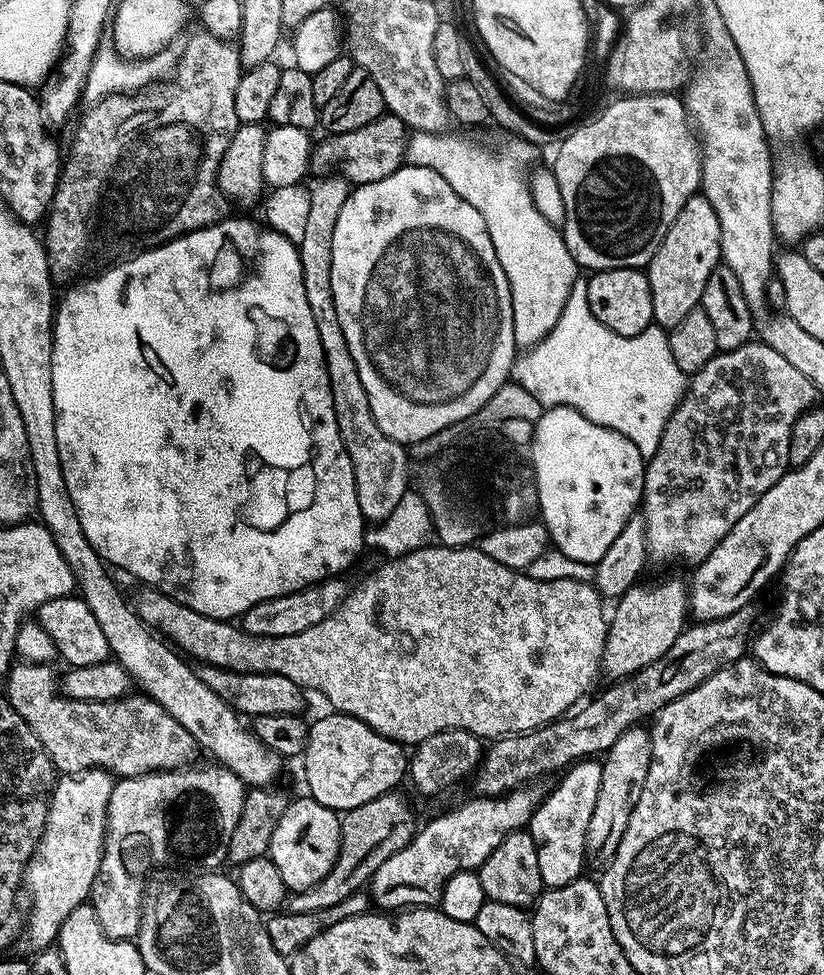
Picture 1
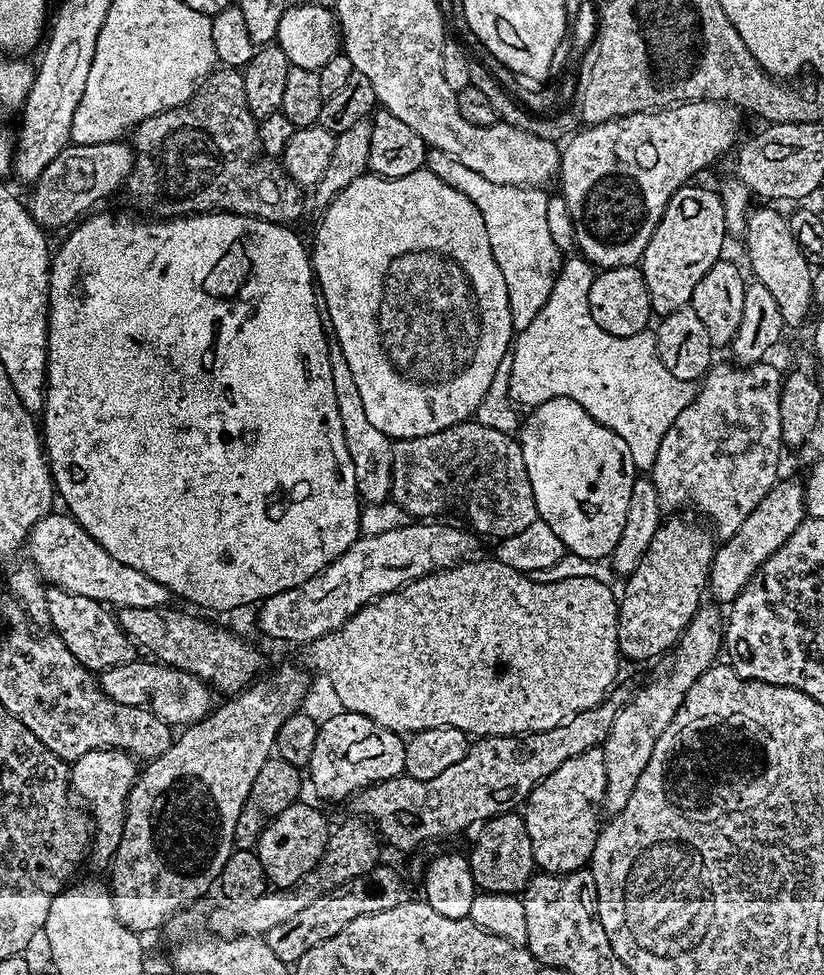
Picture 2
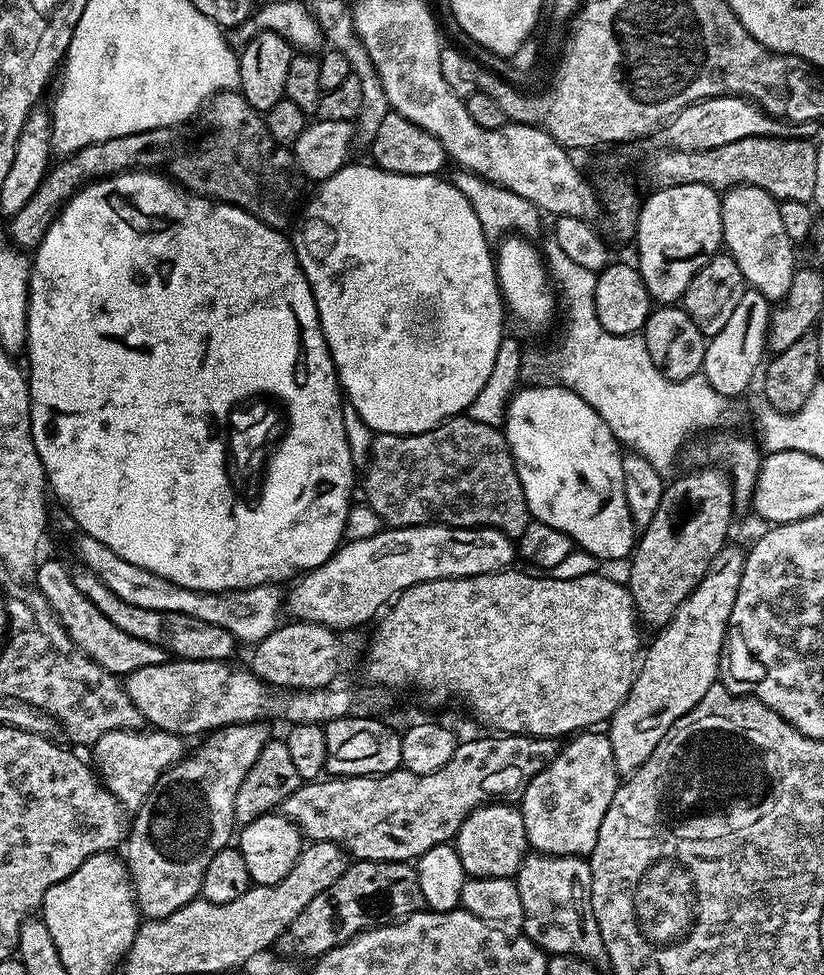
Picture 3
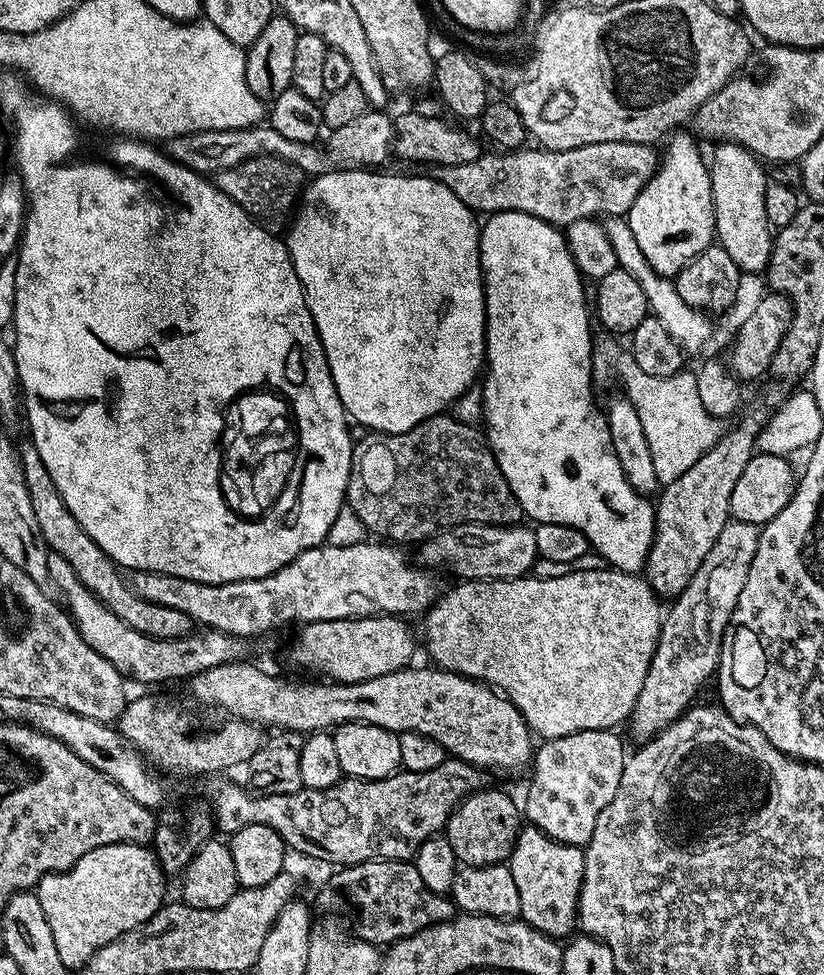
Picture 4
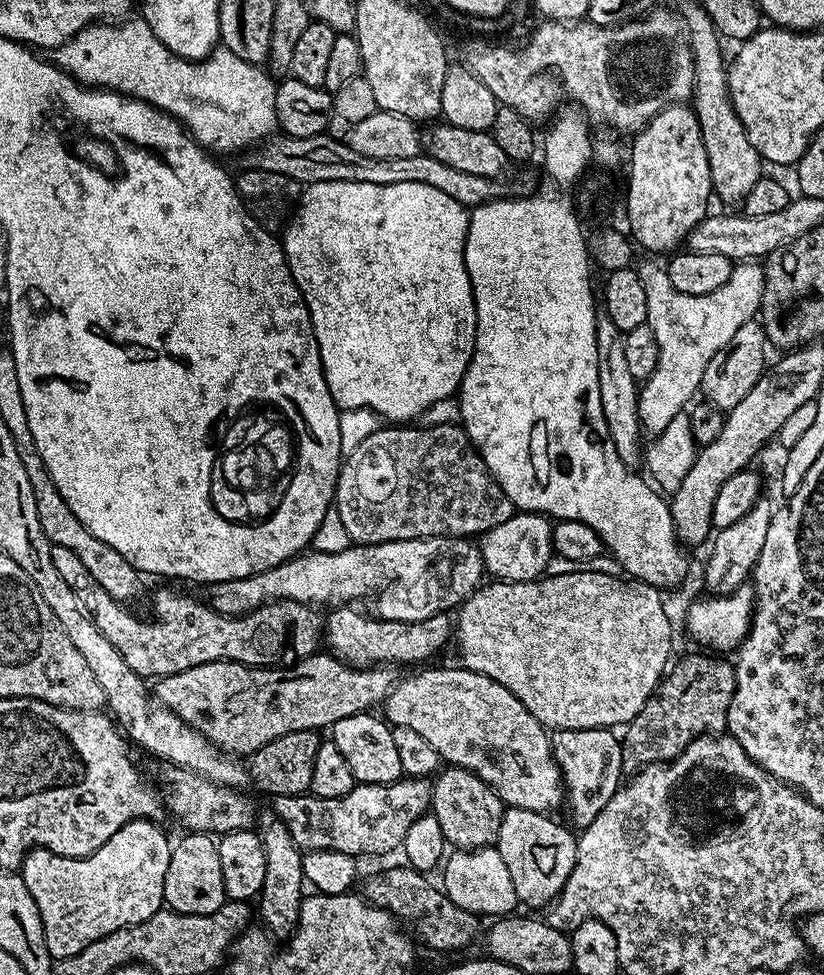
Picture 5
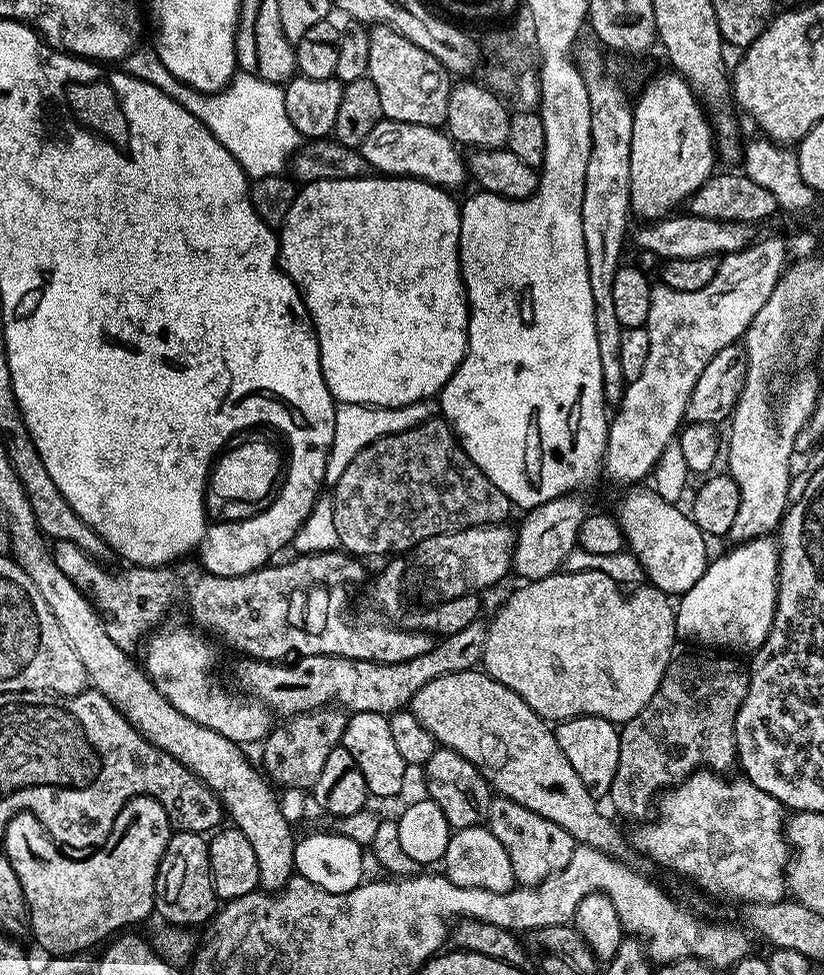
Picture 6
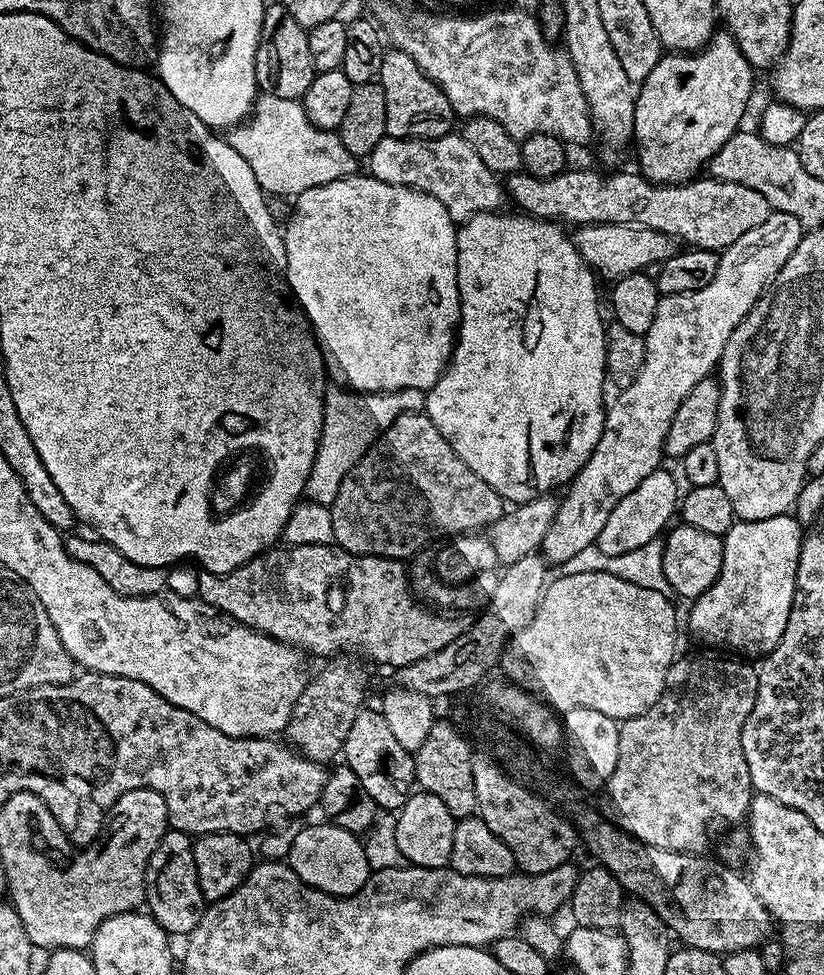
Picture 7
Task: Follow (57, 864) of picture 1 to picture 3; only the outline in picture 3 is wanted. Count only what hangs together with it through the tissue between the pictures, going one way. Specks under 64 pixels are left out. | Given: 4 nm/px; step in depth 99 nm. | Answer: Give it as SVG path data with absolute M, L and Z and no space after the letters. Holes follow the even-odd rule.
M110 730L96 739L91 745L90 752L96 759L94 771L100 777L101 784L114 794L125 809L135 810L142 806L142 802L154 790L160 775L167 768L183 760L186 755L185 737L175 736L169 732L159 730Z

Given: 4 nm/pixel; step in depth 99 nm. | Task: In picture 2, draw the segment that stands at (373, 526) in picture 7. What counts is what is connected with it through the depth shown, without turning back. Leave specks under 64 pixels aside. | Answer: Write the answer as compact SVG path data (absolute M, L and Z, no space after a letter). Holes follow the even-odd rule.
M475 418L434 434L395 441L391 499L412 518L440 518L443 512L457 512L468 520L473 533L496 536L497 541L526 530L538 518L519 439L502 430L490 430Z

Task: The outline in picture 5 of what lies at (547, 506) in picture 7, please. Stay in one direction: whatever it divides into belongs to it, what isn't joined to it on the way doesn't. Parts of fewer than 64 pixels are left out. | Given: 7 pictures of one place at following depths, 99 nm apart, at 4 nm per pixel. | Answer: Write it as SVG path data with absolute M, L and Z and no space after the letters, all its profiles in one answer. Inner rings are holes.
M431 536L425 540L395 540L381 544L353 544L338 554L322 554L315 550L293 556L285 564L274 566L265 572L247 576L241 580L227 580L207 585L206 602L223 616L247 616L263 604L293 600L309 606L348 606L360 602L364 595L372 596L371 611L382 620L398 622L422 622L439 612L451 613L459 609L485 579L484 559L479 547L463 536Z

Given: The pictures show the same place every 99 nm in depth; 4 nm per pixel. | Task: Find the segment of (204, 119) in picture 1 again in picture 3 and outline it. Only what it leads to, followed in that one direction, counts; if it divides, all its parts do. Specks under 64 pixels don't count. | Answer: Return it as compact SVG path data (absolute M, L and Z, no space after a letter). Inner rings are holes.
M239 91L219 92L207 105L206 116L207 112L208 124L216 131L212 144L189 156L177 155L170 164L171 179L195 196L233 204L272 228L287 229L301 203L300 187L306 184L305 177L296 167L295 156L268 133L265 117L255 112Z

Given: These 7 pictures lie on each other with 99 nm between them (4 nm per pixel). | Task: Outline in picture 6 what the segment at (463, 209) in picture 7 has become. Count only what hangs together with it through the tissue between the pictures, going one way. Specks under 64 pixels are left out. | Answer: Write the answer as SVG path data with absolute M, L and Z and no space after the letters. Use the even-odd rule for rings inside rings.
M382 118L358 151L366 158L369 169L387 177L419 178L445 190L456 190L466 180L466 160L463 155L460 157L461 149L447 131L439 127Z

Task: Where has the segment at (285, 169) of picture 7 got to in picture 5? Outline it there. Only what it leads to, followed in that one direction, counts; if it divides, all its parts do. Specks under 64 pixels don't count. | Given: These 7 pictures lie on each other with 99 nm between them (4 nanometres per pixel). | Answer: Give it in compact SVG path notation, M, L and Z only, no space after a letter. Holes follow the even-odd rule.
M143 18L132 19L89 24L73 40L68 40L62 47L55 49L56 67L69 72L81 84L122 92L125 96L132 96L135 100L160 108L180 121L188 129L192 139L216 154L236 151L239 153L241 150L251 149L277 131L274 110L277 81L261 65L242 62L238 54L223 46L213 48L211 54L202 61L186 60L183 56L174 55L162 42L158 42L154 30L150 30Z

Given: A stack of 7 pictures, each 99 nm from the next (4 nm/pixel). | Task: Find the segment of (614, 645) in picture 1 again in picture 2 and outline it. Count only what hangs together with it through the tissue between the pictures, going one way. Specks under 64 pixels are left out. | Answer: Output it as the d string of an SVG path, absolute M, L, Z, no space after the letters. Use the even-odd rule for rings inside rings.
M672 514L658 526L654 542L642 554L642 562L623 581L624 596L619 597L618 607L618 646L621 657L628 660L652 660L663 657L675 647L677 640L684 633L690 618L702 606L708 587L708 575L712 569L712 559L716 557L718 547L713 533L703 523L695 524L692 520L683 520L683 515Z

